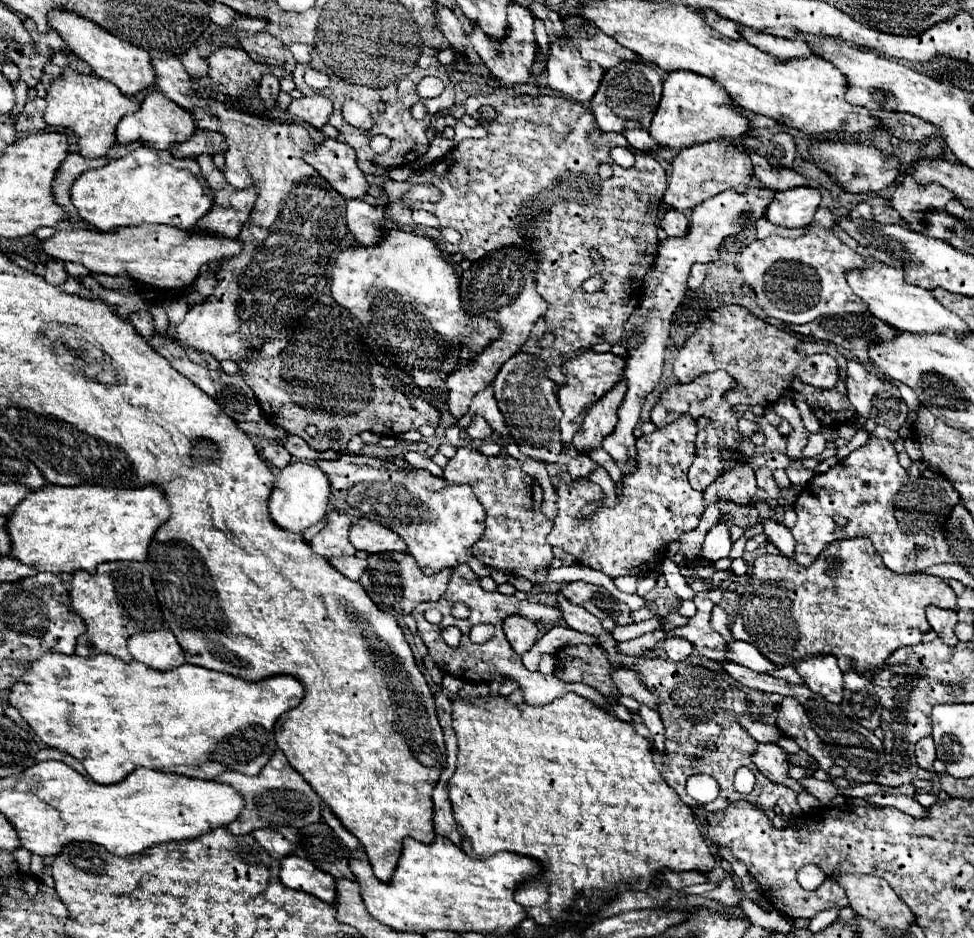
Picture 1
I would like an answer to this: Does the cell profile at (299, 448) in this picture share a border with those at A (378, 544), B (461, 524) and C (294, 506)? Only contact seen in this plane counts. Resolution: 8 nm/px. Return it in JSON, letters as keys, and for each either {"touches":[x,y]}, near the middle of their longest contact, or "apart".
{"A":"apart","B":{"touches":[329,459]},"C":{"touches":[305,460]}}

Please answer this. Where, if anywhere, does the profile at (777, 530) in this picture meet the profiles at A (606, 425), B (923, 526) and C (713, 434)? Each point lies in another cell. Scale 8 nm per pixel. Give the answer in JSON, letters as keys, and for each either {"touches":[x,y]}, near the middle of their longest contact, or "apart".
{"A":"apart","B":{"touches":[795,543]},"C":"apart"}

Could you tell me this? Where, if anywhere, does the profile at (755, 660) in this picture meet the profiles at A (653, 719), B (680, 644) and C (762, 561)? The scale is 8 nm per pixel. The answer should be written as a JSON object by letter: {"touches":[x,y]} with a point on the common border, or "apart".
{"A":"apart","B":"apart","C":{"touches":[759,651]}}

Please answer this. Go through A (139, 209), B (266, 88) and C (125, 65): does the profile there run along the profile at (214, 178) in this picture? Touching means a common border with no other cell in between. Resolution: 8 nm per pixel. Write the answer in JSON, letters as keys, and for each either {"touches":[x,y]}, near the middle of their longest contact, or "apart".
{"A":{"touches":[213,199]},"B":"apart","C":"apart"}

